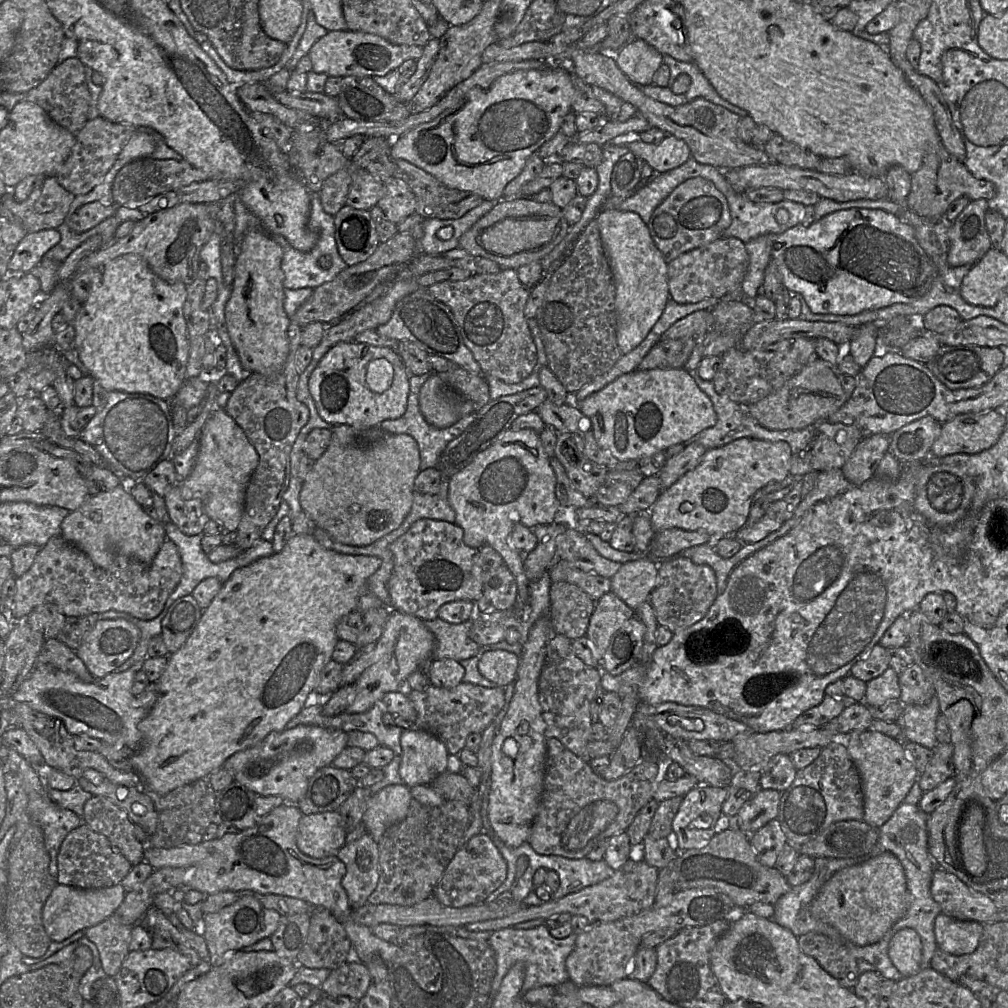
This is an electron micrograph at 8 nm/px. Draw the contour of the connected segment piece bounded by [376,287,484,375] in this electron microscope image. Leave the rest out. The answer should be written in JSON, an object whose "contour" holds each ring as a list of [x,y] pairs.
{"contour":[[[420,287],[402,298],[395,306],[389,321],[376,328],[379,335],[397,341],[409,340],[428,354],[444,357],[476,375],[484,375],[472,352],[466,347],[452,310],[432,297],[427,288]]]}

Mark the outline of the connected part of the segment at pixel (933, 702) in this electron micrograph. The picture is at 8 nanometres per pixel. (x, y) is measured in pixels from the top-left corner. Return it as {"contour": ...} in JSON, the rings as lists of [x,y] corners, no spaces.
{"contour":[[[935,694],[925,705],[904,705],[901,716],[895,722],[902,728],[906,741],[933,749],[938,743],[936,721],[939,714],[939,700]]]}

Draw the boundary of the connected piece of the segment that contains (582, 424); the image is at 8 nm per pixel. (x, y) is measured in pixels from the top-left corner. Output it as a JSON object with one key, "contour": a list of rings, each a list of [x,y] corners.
{"contour":[[[545,400],[536,410],[546,426],[557,433],[573,432],[584,435],[591,430],[591,421],[578,408],[567,403],[556,405]]]}

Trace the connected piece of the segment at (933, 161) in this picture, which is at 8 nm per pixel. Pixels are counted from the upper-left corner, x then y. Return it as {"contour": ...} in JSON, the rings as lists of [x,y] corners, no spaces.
{"contour":[[[942,142],[934,145],[924,157],[921,167],[911,174],[911,191],[905,207],[929,220],[944,218],[949,206],[961,196],[970,200],[991,200],[997,194],[995,185],[972,175],[965,165],[950,154]]]}

